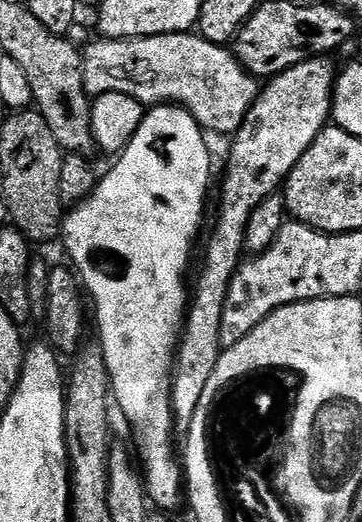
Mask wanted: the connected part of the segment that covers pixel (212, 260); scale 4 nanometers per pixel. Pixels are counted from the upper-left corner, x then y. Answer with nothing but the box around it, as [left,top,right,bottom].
[172,58,338,434]

